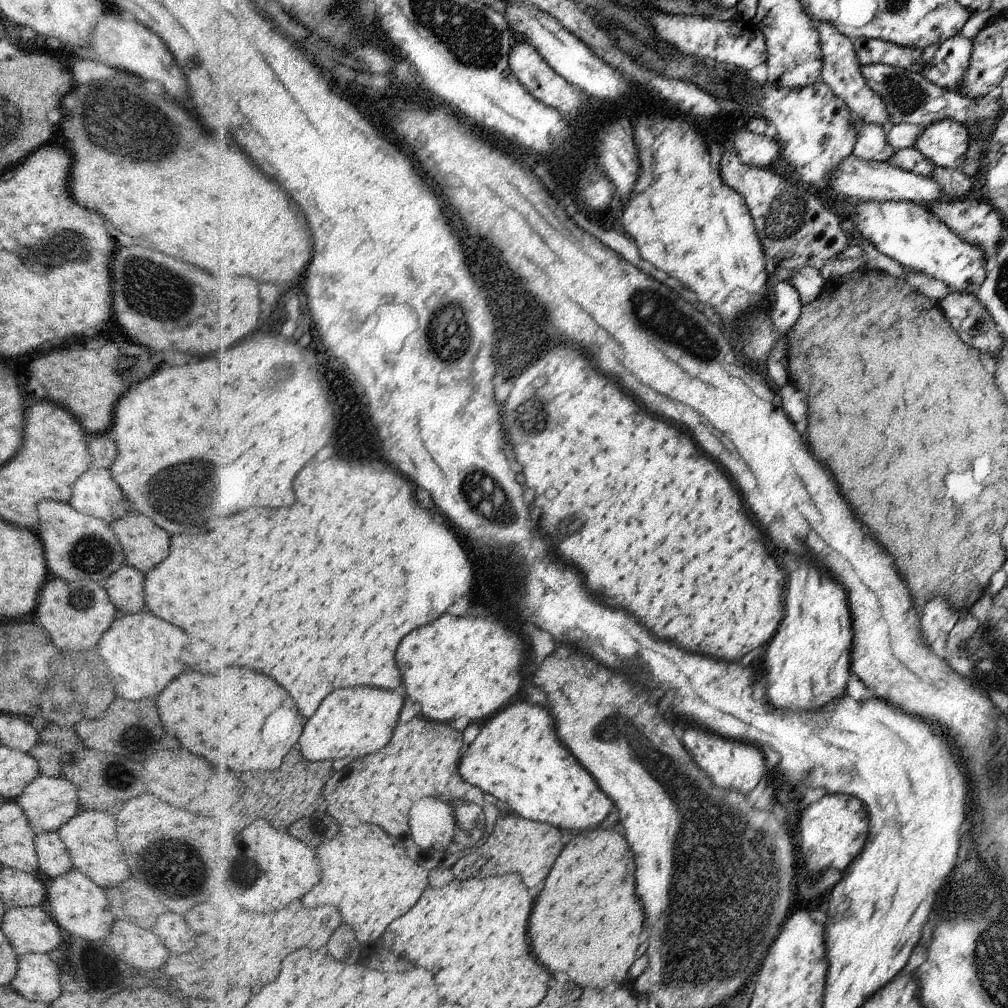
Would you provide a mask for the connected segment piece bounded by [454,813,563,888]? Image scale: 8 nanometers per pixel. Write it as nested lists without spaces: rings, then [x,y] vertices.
[[[513,813],[510,816],[498,818],[488,842],[474,854],[464,856],[454,866],[454,874],[456,874],[456,878],[464,880],[464,878],[474,878],[474,868],[476,868],[476,876],[478,876],[476,879],[519,873],[524,877],[524,884],[527,884],[528,888],[533,888],[545,880],[562,850],[560,829],[549,823],[524,819]]]

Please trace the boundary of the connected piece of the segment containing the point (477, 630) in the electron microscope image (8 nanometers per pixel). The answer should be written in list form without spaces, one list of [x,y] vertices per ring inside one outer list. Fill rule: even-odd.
[[[446,614],[438,622],[412,632],[412,636],[408,636],[408,640],[400,646],[398,662],[408,696],[422,704],[423,715],[426,718],[430,721],[452,724],[466,716],[473,724],[494,716],[520,692],[522,658],[524,658],[524,642],[516,638],[508,628],[504,628],[498,620],[470,618],[470,616],[460,618],[454,614]]]

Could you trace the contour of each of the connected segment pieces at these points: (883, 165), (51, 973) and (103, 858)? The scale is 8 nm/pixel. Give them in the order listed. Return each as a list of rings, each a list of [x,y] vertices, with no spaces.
[[[859,157],[846,158],[831,175],[831,188],[848,198],[855,198],[858,203],[909,201],[925,206],[938,200],[945,200],[943,186],[932,177],[922,177],[914,172],[904,171],[886,161],[868,161]]]
[[[29,953],[18,958],[17,972],[10,984],[24,999],[50,1006],[61,996],[60,976],[58,966],[47,953]]]
[[[80,810],[57,831],[68,850],[73,869],[88,876],[104,890],[118,887],[131,876],[126,856],[122,853],[120,842],[117,840],[116,820],[116,817],[106,812]]]

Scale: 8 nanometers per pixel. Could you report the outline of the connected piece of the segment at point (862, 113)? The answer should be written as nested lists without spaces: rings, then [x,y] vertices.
[[[818,23],[818,30],[823,48],[823,72],[820,79],[831,87],[831,91],[848,106],[852,114],[856,114],[863,122],[882,125],[888,130],[890,122],[887,120],[884,102],[877,93],[874,93],[867,86],[867,81],[862,75],[861,65],[853,48],[853,42],[830,24]]]

